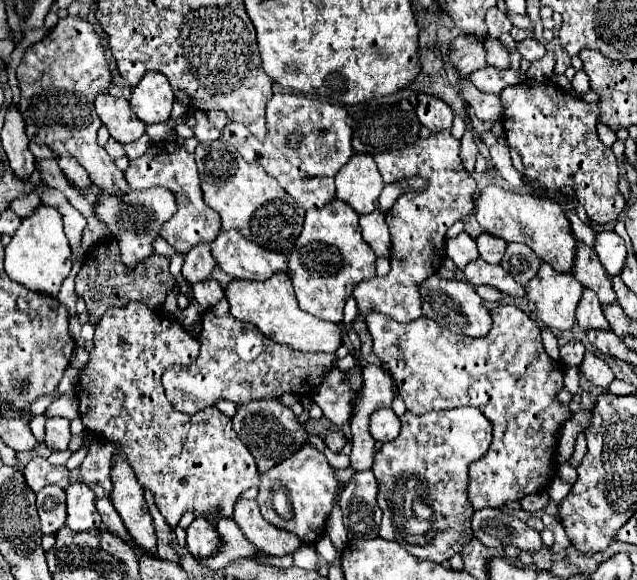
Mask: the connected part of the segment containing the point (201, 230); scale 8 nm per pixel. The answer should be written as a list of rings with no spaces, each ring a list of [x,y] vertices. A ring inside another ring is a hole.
[[[166,142],[150,146],[146,154],[142,154],[136,160],[130,160],[130,168],[124,172],[124,176],[126,176],[126,182],[130,184],[130,188],[134,188],[134,190],[162,186],[162,188],[170,188],[170,192],[174,192],[178,208],[176,208],[174,216],[168,220],[168,224],[162,224],[160,236],[170,246],[174,246],[178,252],[186,254],[192,246],[196,246],[200,242],[210,242],[220,232],[218,212],[214,212],[210,206],[204,204],[198,170],[194,164],[194,154],[186,152],[182,146],[176,146],[176,144],[168,146]]]

